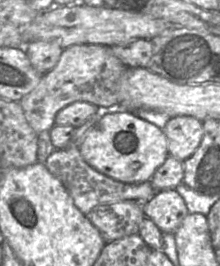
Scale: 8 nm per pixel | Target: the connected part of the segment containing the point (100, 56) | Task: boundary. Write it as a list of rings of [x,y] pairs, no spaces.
[[[96,44],[70,46],[63,50],[57,65],[42,76],[38,85],[25,95],[19,104],[27,122],[37,134],[50,131],[55,125],[56,114],[76,101],[92,103],[102,111],[119,107],[118,80],[125,68],[109,46]]]

